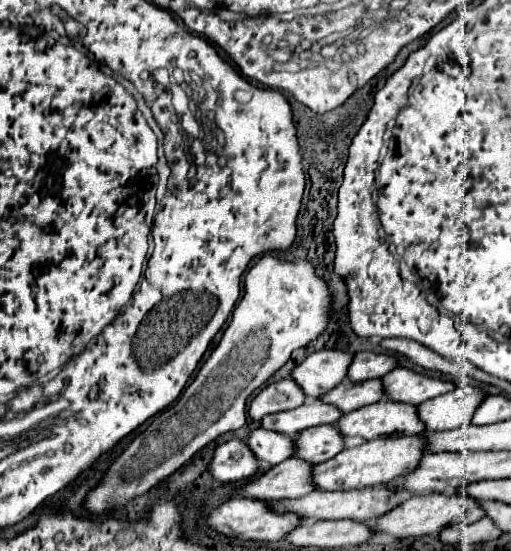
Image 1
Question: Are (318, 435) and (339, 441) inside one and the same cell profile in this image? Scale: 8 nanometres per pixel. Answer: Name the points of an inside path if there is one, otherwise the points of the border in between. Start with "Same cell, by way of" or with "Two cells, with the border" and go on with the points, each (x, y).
Same cell, by way of (328, 436)

